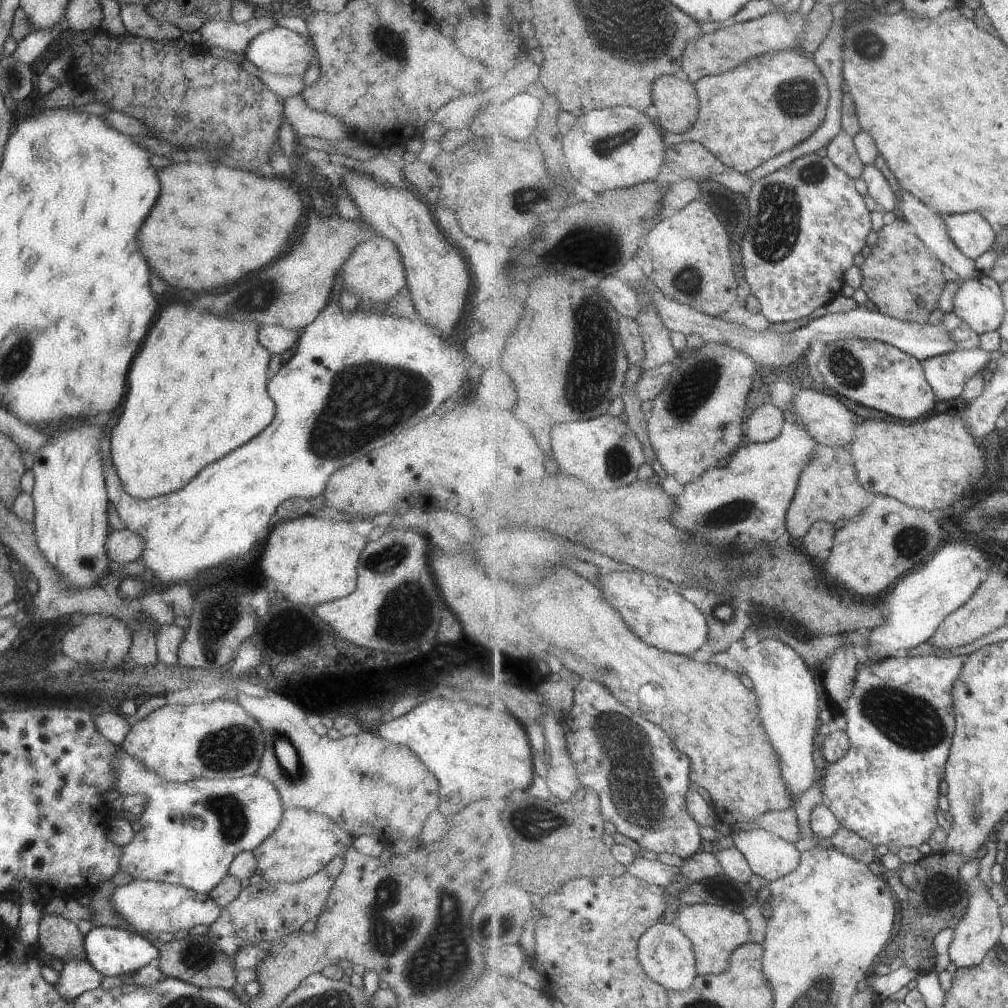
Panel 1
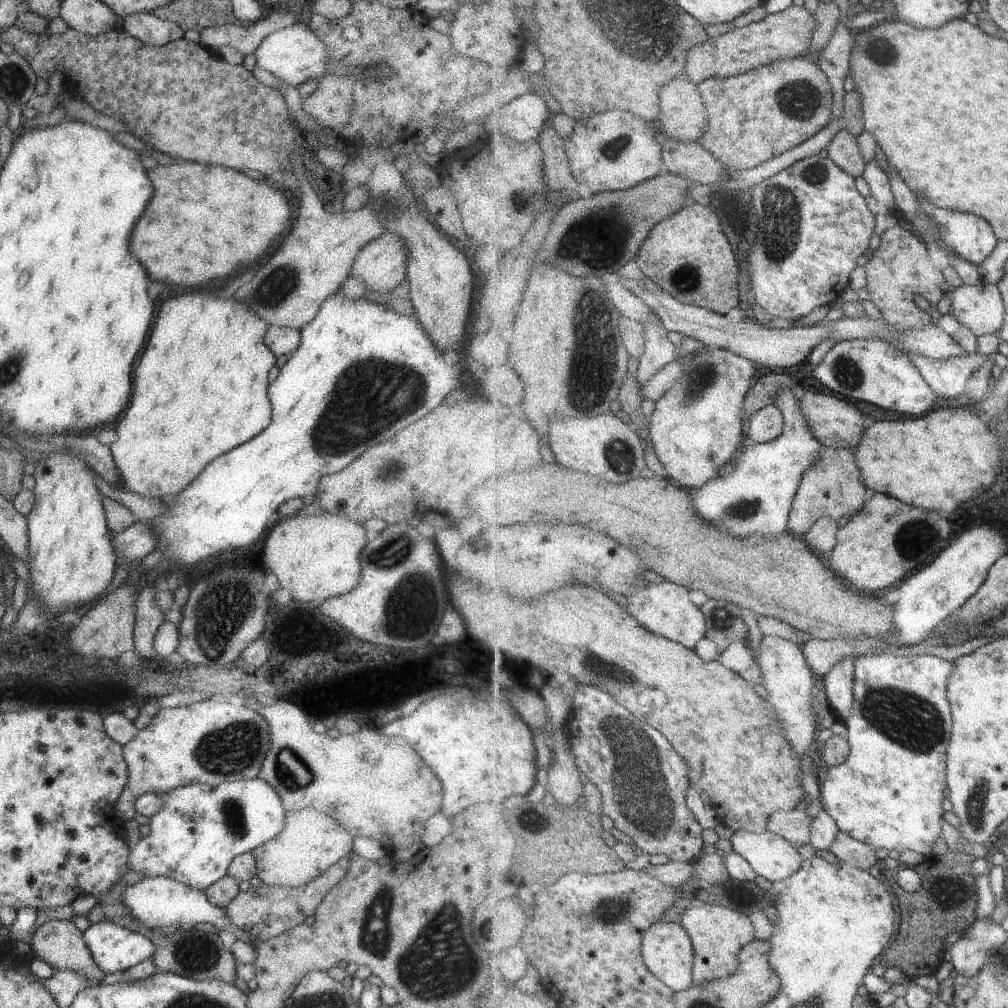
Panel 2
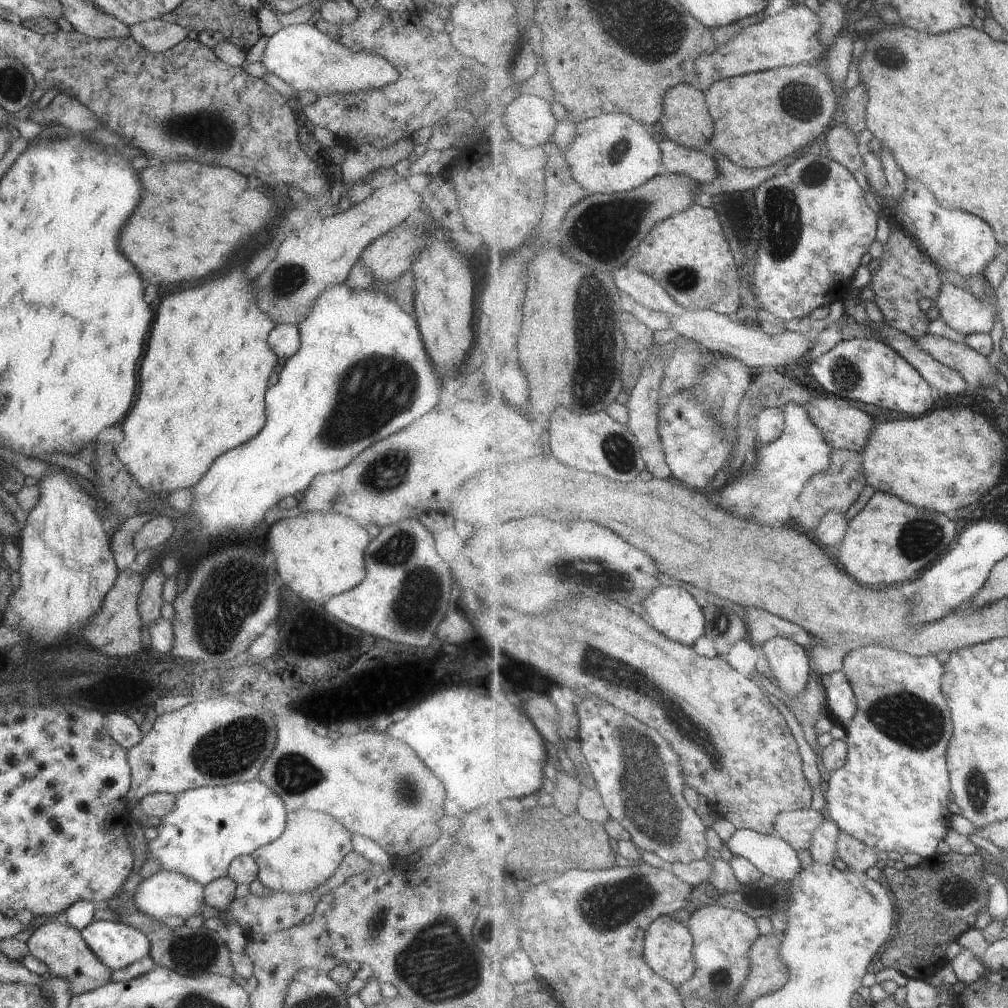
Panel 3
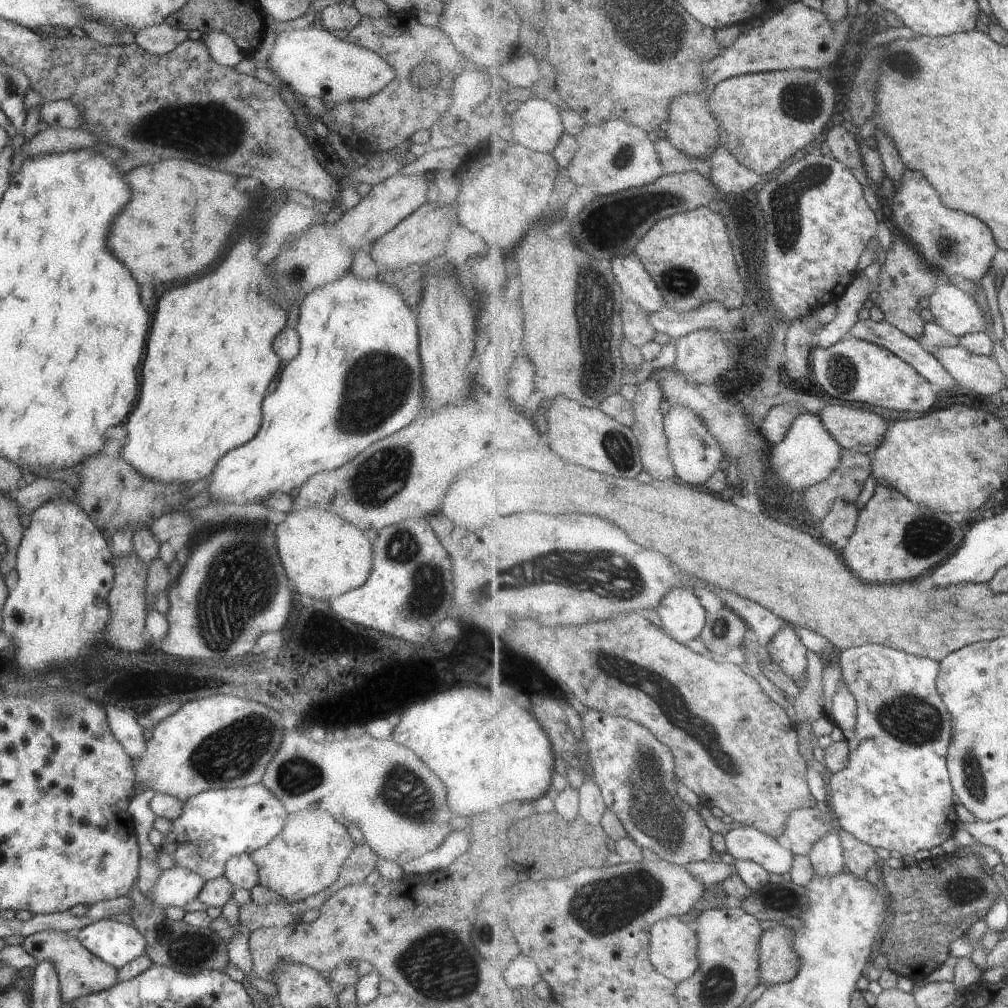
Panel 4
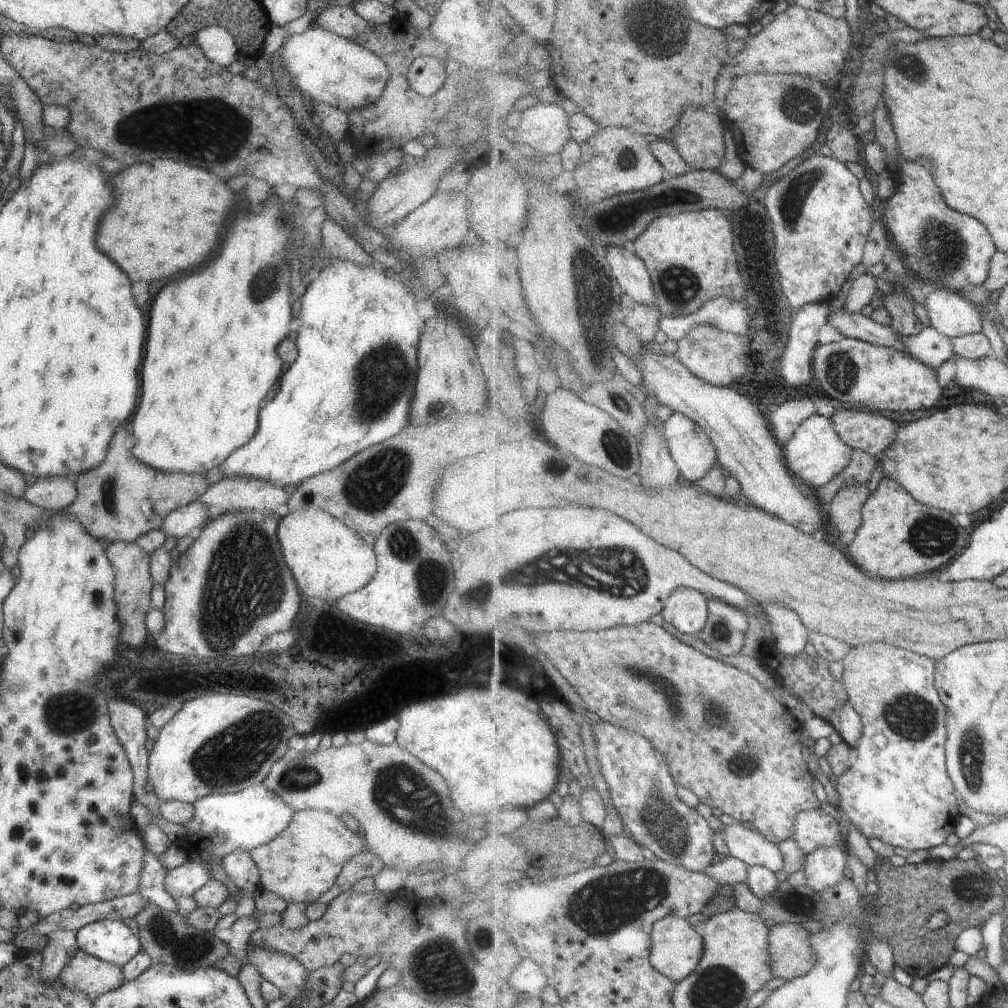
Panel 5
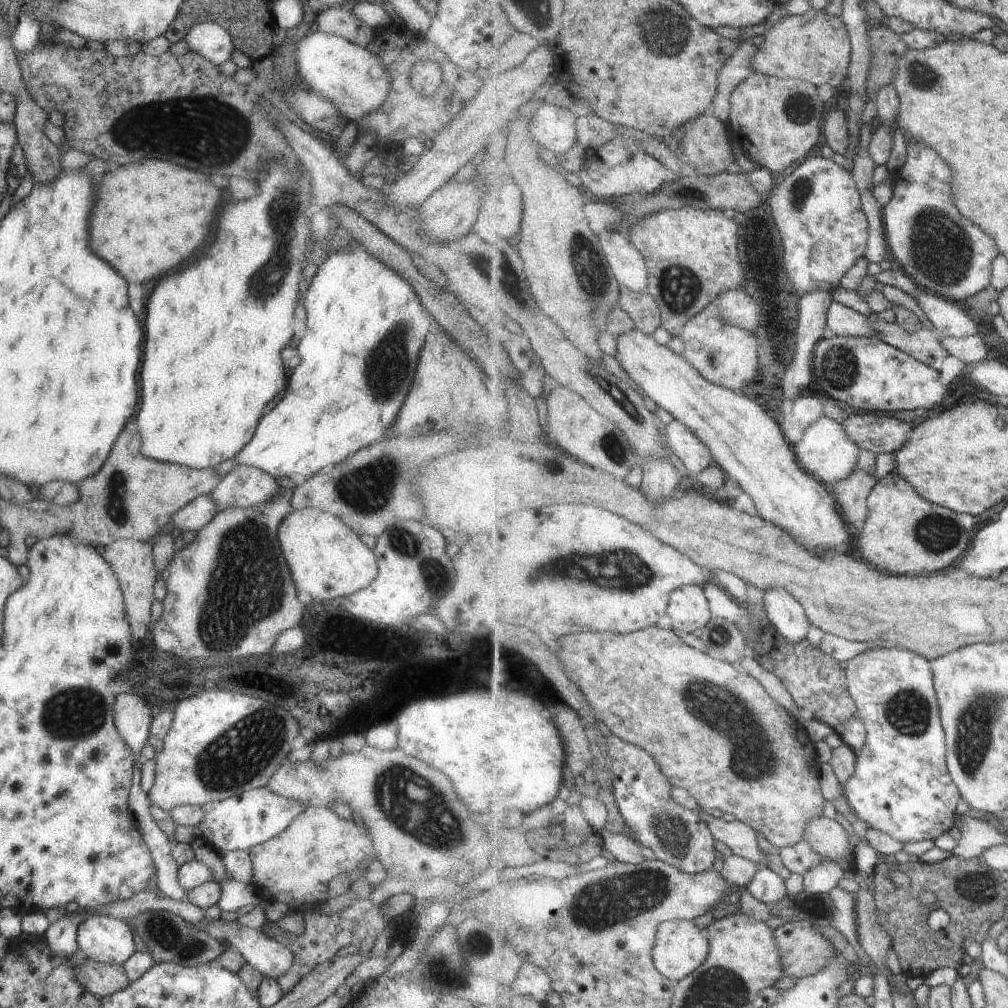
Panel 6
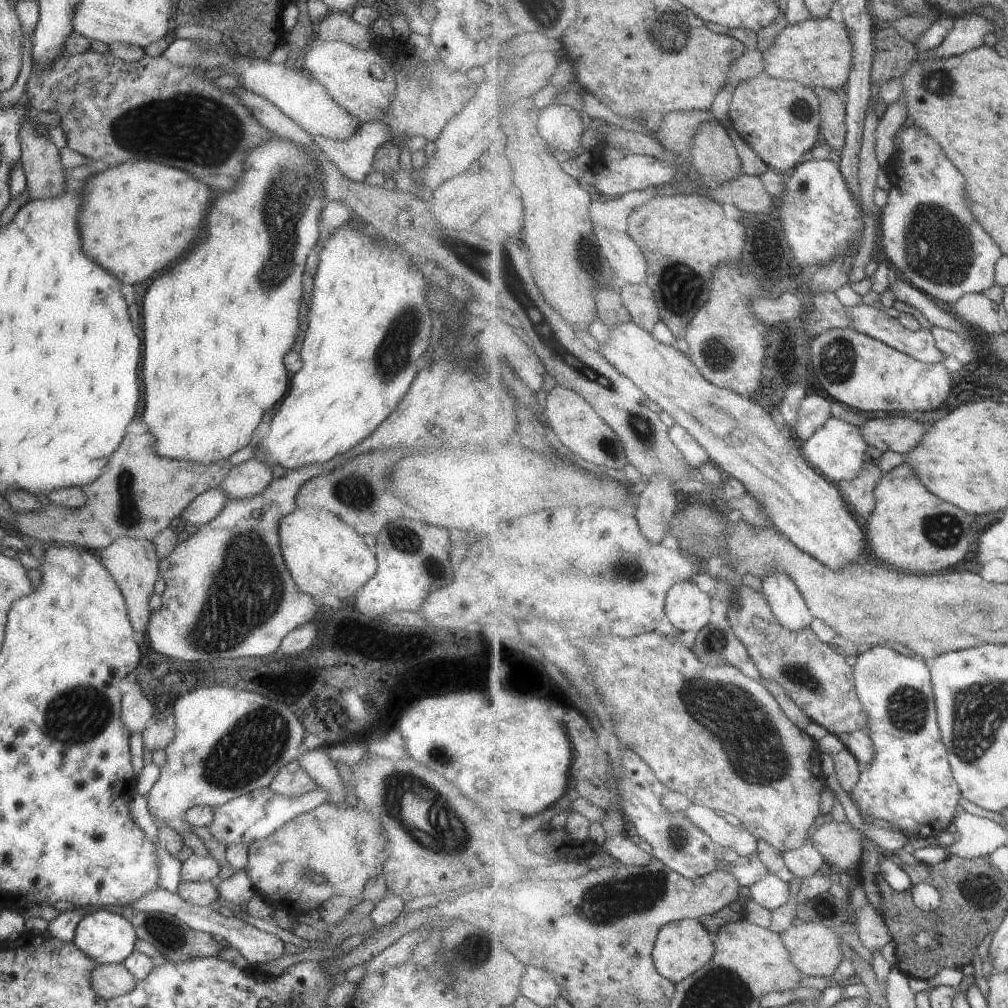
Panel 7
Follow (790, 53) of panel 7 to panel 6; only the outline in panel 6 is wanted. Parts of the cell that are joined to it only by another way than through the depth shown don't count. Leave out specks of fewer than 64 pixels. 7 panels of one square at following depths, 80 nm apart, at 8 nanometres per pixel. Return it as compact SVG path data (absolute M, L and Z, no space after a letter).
M813 9L806 15L785 16L757 40L757 72L780 79L801 79L815 86L841 86L852 64L852 40L842 17Z

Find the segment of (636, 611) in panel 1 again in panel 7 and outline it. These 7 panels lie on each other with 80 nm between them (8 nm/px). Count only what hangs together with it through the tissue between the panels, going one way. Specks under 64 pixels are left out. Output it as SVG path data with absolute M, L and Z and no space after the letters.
M693 581L677 583L668 592L666 616L681 632L699 632L715 618L713 599Z

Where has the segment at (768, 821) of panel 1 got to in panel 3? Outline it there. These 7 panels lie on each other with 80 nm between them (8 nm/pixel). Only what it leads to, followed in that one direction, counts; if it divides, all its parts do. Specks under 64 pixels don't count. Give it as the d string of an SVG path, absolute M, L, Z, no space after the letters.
M813 808L782 812L776 820L776 835L788 842L798 853L809 851L814 832L827 819L823 812Z

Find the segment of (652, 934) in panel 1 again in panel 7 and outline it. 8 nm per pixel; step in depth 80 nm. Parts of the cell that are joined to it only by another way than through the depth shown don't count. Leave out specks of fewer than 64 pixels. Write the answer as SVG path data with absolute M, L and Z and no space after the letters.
M681 919L666 924L660 930L652 954L657 970L667 980L678 985L692 974L695 974L700 968L707 966L716 955L716 945L711 942L709 934L698 919Z

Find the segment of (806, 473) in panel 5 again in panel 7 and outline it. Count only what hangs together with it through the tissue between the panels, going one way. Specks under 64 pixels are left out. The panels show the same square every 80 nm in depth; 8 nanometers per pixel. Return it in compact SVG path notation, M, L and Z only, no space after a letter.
M831 417L820 431L817 431L807 442L799 444L804 458L813 465L824 477L838 484L842 480L853 480L864 469L868 448L861 427Z

